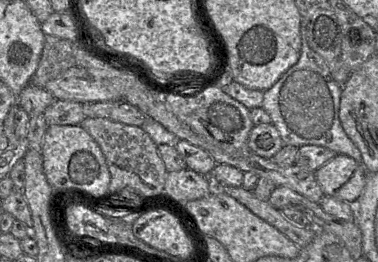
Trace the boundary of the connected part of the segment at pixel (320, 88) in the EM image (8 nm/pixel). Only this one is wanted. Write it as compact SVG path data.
M300 27L300 32L300 58L270 89L264 91L262 108L270 115L284 145L323 146L335 154L345 154L361 162L361 152L345 133L339 119L343 86L332 77L324 58L309 46L303 27Z

